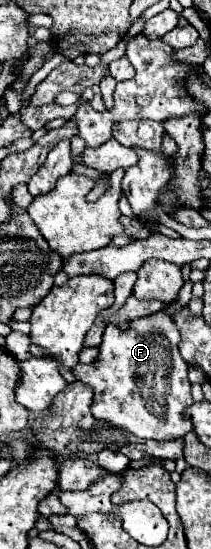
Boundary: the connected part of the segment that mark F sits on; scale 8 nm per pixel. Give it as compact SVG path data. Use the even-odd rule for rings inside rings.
M160 310L158 314L140 318L138 322L130 322L126 330L118 326L106 326L100 354L90 364L78 364L72 374L94 390L94 402L90 406L96 420L106 420L118 428L128 430L136 438L152 438L152 440L176 440L186 436L192 430L192 422L184 416L186 406L192 406L194 400L190 396L188 382L188 364L182 360L178 352L180 330L174 326L174 320Z

